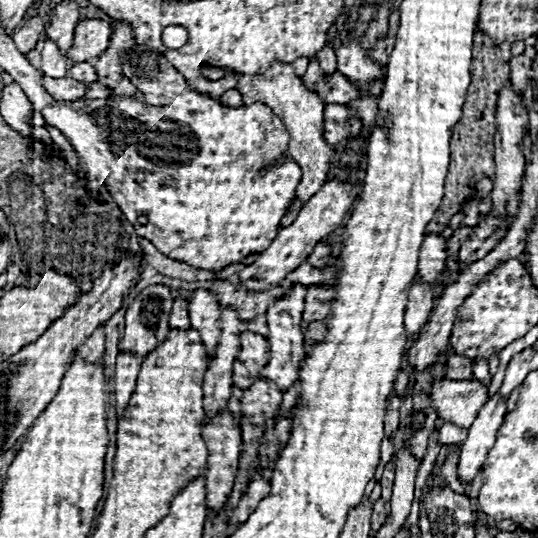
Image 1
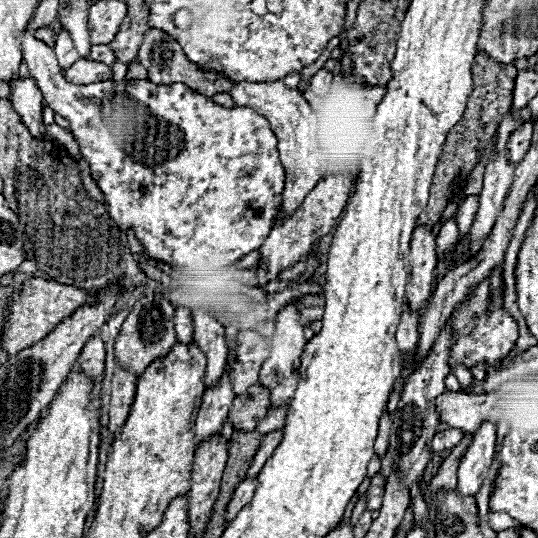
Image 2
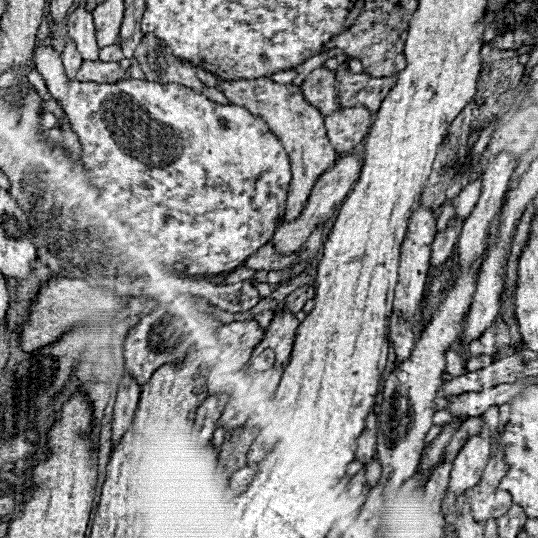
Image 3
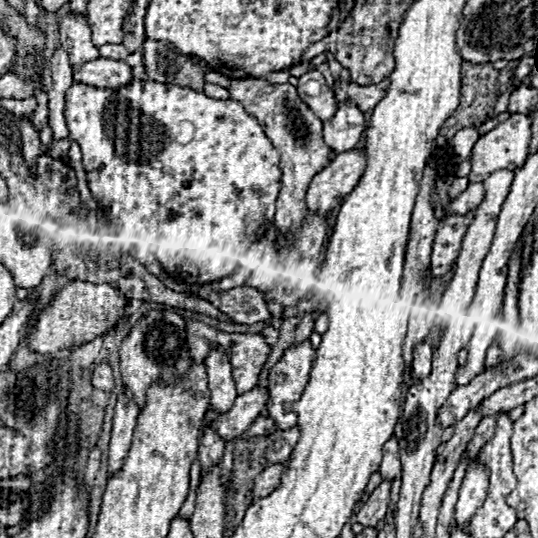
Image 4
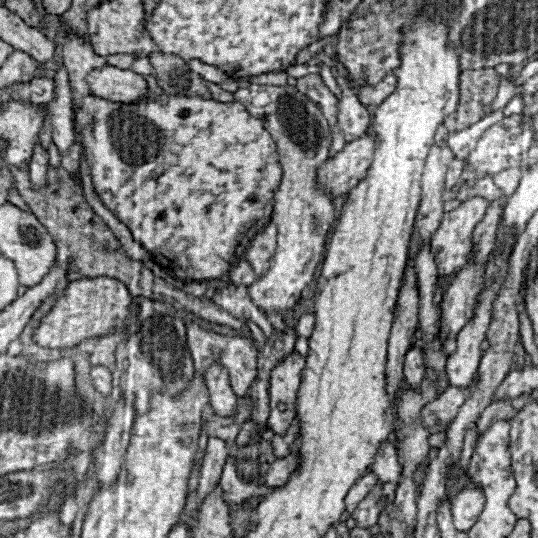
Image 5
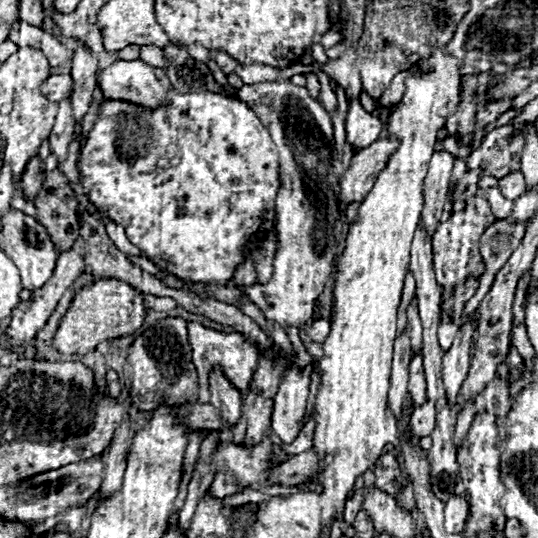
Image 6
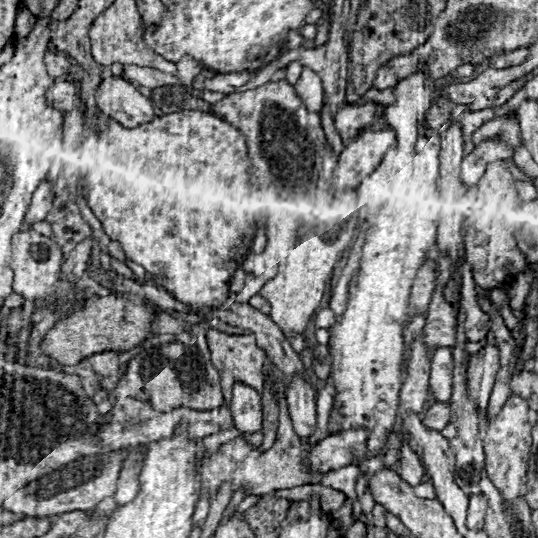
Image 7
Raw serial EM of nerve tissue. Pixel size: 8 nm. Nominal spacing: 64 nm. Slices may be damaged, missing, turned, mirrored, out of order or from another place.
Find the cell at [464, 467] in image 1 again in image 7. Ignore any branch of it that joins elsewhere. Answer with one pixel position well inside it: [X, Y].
[477, 506]

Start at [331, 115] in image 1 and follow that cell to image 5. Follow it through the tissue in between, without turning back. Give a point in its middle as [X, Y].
[353, 118]

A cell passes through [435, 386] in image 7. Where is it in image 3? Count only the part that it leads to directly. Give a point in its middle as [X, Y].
[402, 338]

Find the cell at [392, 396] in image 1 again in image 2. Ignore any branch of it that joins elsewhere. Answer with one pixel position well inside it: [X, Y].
[384, 432]

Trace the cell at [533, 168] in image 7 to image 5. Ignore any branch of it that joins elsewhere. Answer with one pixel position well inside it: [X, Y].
[506, 182]

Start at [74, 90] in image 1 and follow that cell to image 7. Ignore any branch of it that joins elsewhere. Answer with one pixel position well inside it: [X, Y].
[119, 99]

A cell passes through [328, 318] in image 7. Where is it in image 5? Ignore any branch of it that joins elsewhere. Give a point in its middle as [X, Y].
[306, 324]

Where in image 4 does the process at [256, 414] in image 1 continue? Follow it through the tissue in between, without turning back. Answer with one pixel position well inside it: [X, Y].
[247, 410]

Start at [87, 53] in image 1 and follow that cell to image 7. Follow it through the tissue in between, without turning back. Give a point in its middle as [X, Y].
[118, 36]

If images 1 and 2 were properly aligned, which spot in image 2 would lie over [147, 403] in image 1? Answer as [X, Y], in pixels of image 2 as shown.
[144, 410]

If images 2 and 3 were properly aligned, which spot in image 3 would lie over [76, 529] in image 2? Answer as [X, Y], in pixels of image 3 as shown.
[82, 519]

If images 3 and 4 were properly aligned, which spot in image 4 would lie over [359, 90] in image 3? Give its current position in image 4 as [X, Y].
[349, 95]

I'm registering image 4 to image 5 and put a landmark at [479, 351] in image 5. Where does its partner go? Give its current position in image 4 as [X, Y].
[487, 355]

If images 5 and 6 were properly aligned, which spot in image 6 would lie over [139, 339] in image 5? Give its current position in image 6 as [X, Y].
[142, 336]

